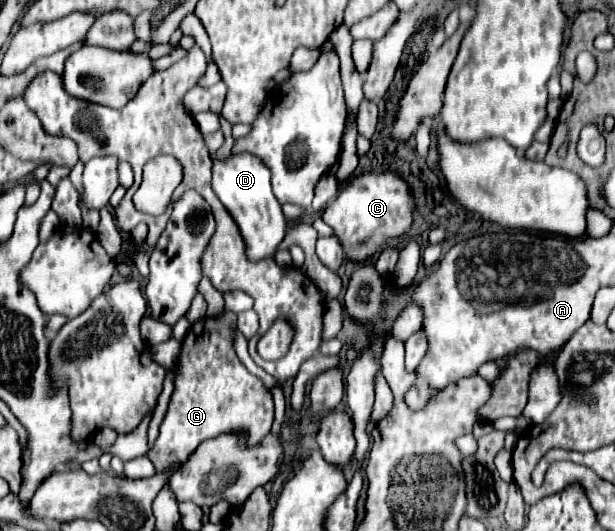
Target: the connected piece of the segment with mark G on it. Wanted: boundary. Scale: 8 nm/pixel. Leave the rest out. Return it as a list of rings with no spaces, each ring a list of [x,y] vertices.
[[[224,310],[216,318],[200,318],[184,336],[178,362],[170,370],[174,374],[174,392],[168,412],[160,424],[160,434],[148,452],[156,472],[162,472],[176,460],[186,462],[198,444],[220,434],[246,432],[248,444],[258,444],[270,434],[274,422],[272,392],[238,360],[234,352],[234,330],[236,314]]]

